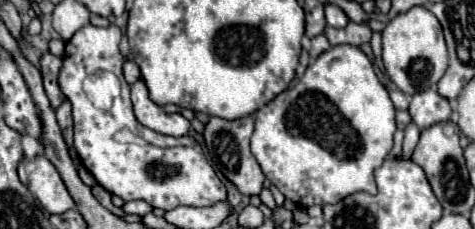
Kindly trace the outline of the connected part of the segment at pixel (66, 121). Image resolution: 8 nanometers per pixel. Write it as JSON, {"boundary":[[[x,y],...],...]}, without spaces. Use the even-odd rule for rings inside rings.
{"boundary":[[[63,101],[61,107],[57,109],[57,123],[59,123],[61,131],[63,131],[63,137],[67,141],[71,157],[77,159],[77,153],[73,151],[73,115],[71,115],[71,103],[69,101]]]}

